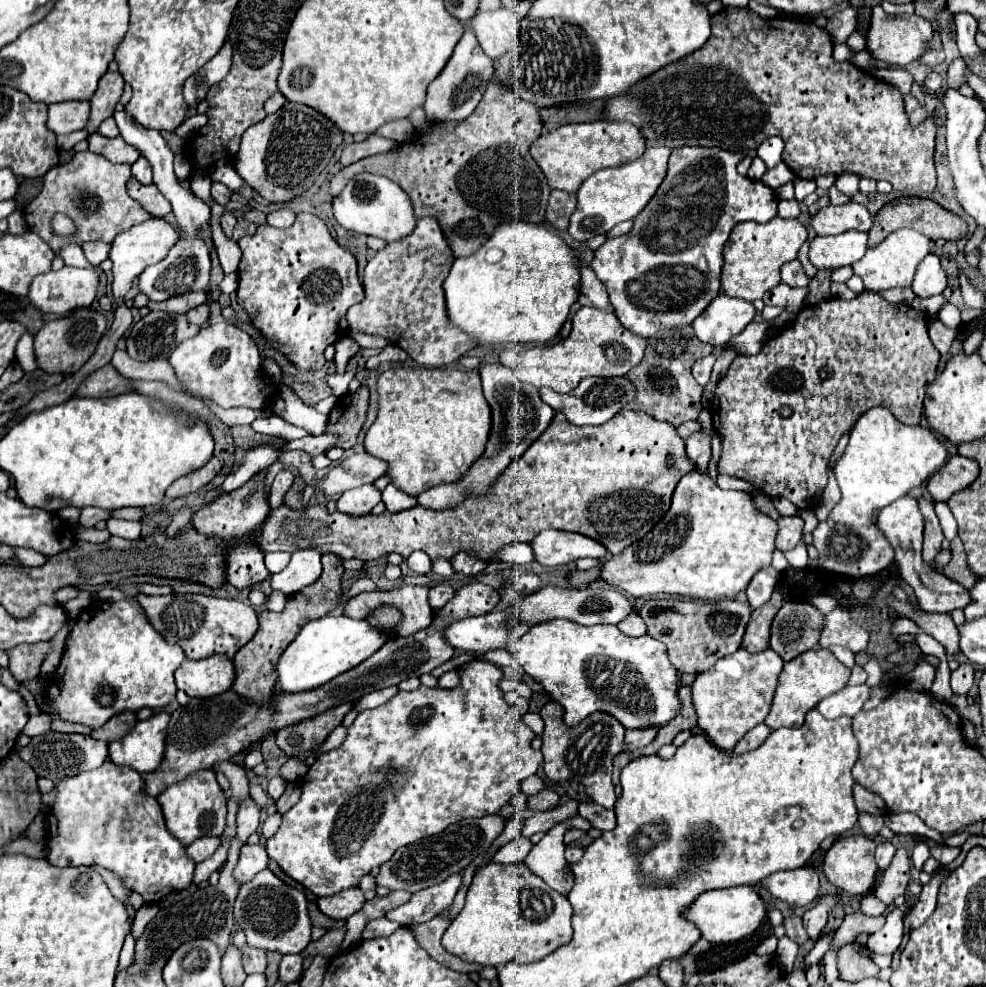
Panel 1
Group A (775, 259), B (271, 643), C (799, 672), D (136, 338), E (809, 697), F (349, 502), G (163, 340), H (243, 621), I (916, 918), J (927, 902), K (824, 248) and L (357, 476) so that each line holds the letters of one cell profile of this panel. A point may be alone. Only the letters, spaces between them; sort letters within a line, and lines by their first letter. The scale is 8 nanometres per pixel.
A
B
C E
D G
F
H
I J
K
L

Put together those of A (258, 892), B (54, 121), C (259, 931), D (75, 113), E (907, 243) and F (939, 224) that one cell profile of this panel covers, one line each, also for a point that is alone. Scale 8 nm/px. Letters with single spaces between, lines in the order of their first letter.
A C
B D
E
F

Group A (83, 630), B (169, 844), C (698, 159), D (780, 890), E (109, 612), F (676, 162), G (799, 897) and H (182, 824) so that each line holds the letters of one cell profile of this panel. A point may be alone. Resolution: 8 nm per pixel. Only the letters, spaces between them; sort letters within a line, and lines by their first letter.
A E
B
C F
D G
H

